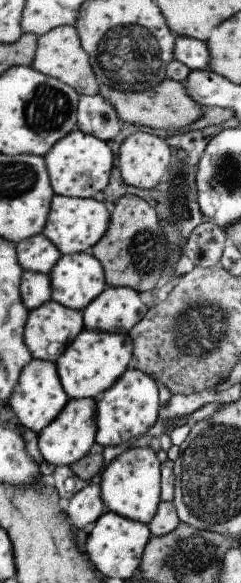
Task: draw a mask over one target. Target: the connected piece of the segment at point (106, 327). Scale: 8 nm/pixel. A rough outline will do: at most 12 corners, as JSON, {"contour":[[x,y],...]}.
{"contour":[[106,286],[83,328],[128,334],[147,311],[130,287]]}

